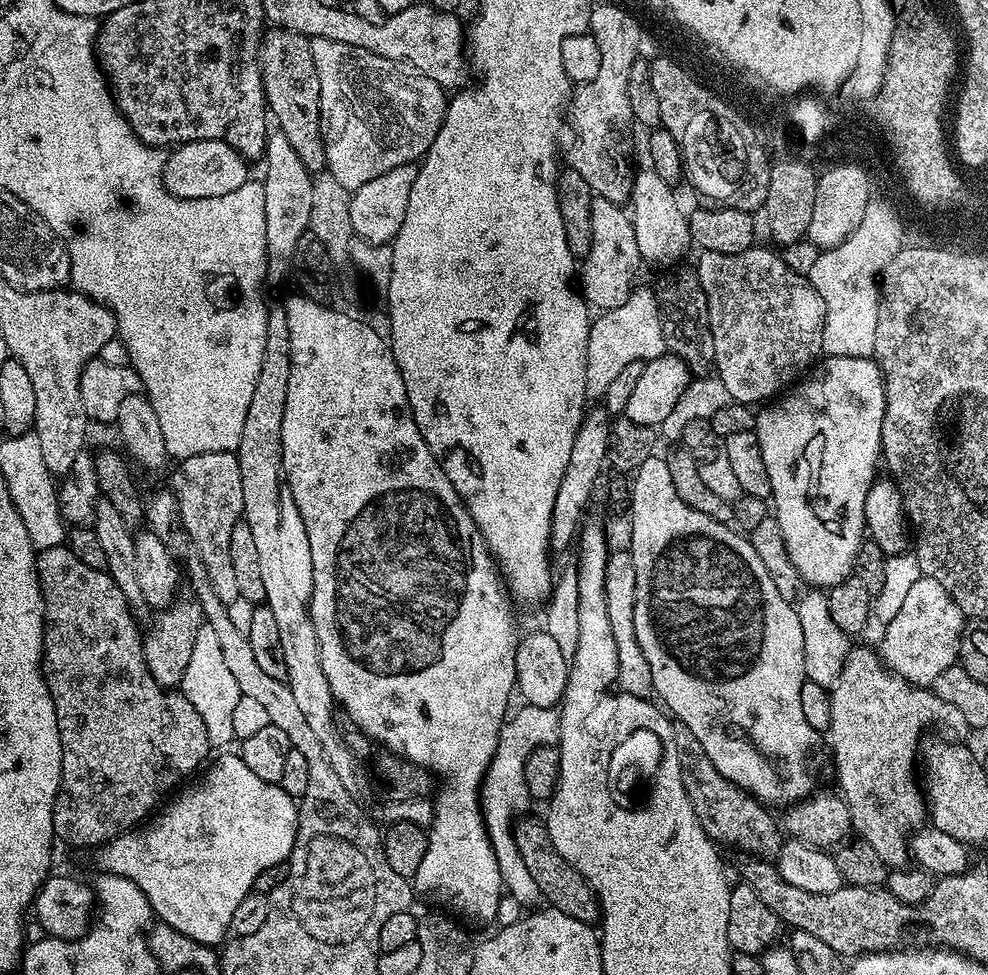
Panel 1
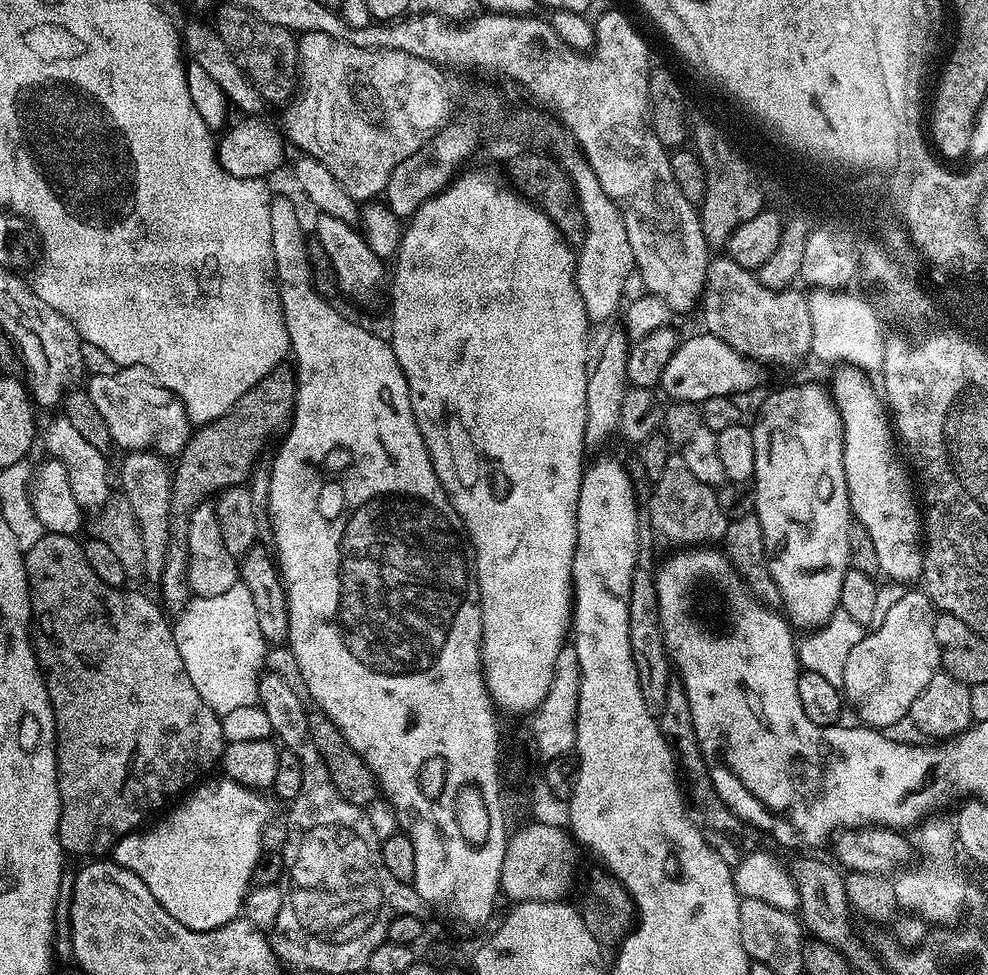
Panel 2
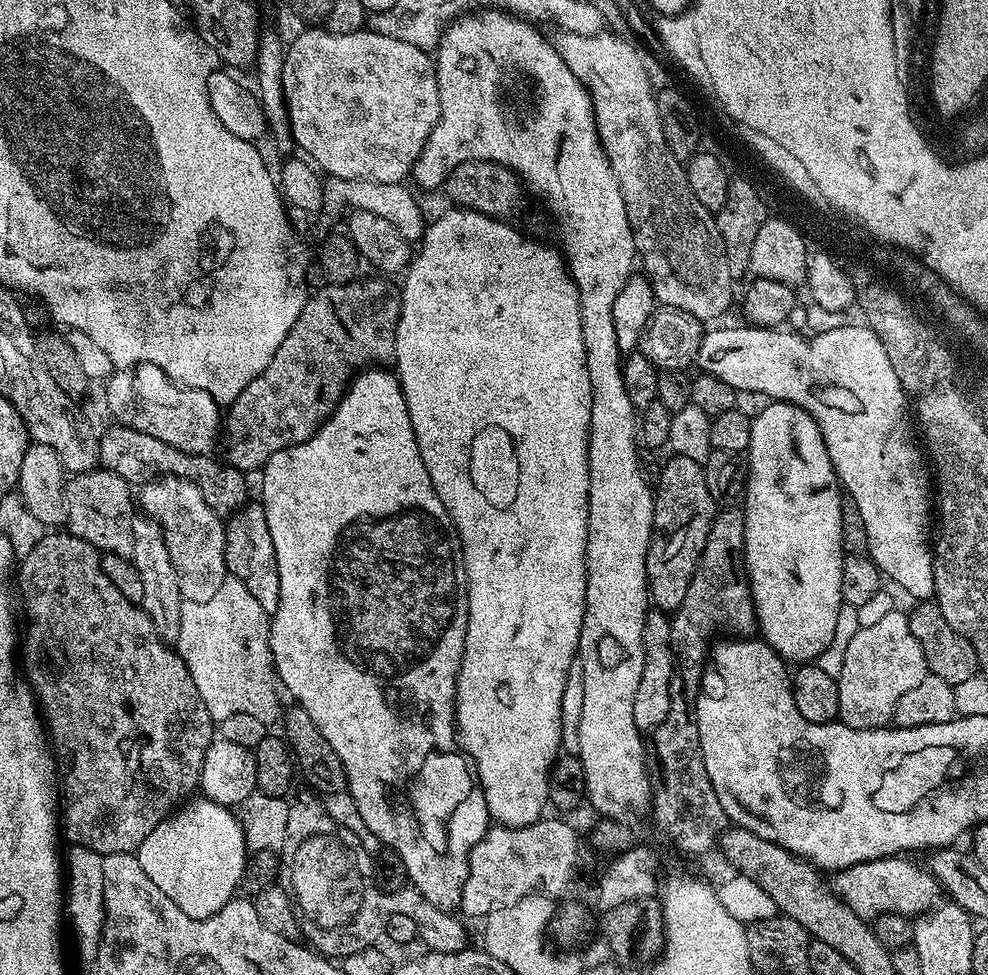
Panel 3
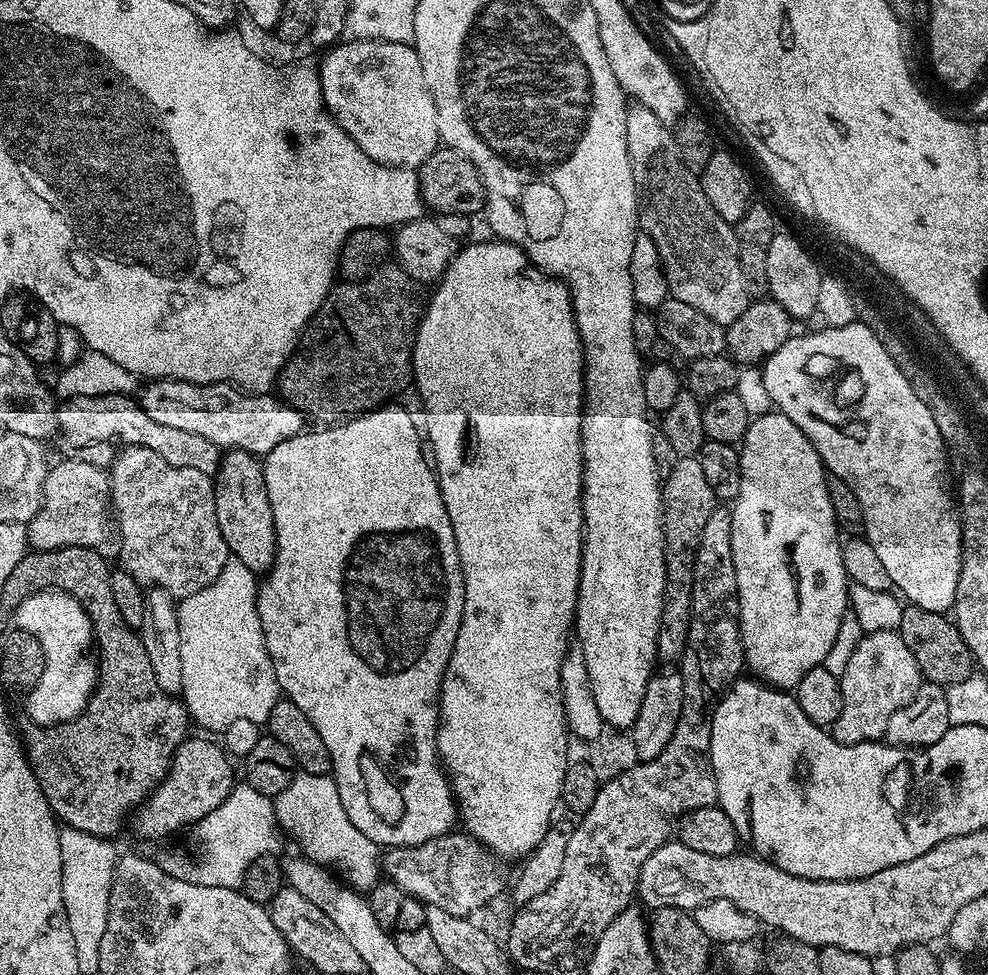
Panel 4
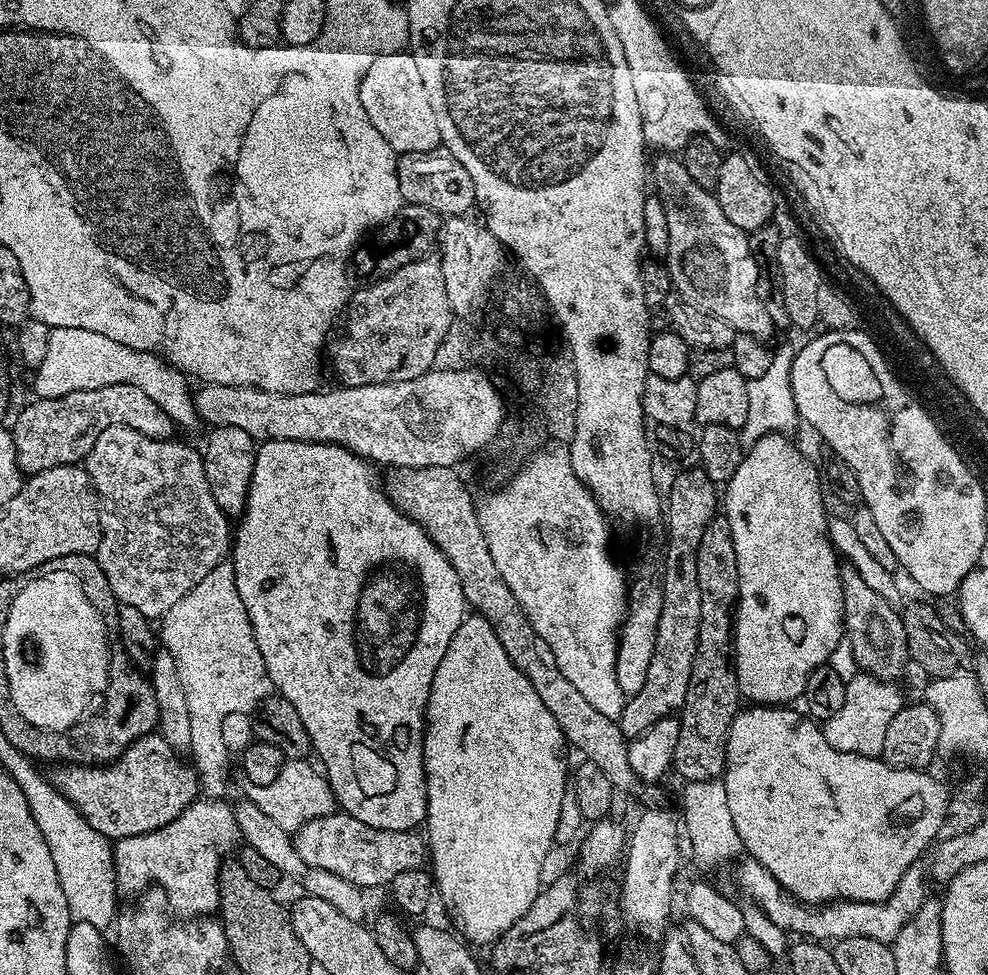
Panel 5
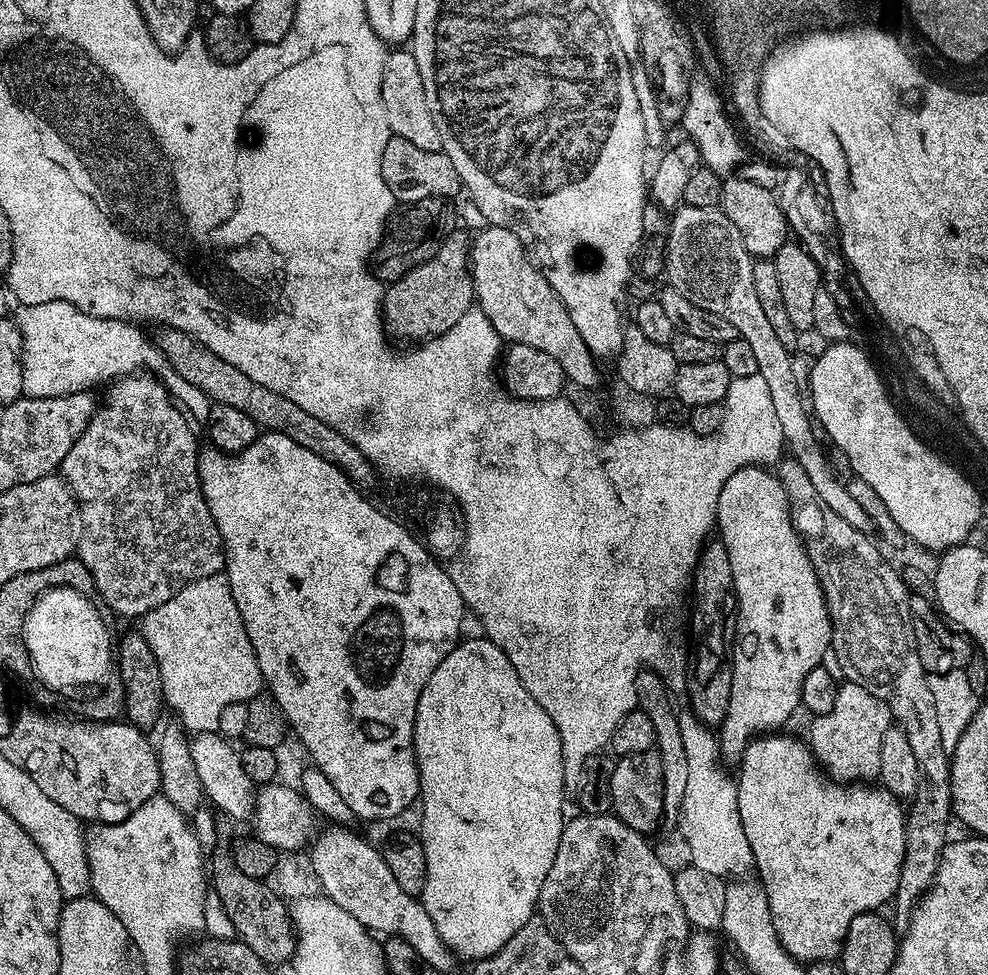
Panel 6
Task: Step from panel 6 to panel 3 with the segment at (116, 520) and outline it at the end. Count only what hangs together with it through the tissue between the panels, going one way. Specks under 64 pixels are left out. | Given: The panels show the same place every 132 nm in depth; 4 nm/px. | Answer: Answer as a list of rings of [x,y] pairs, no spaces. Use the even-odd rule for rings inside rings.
[[[157,476],[145,483],[138,492],[138,508],[145,517],[156,520],[164,531],[166,550],[170,552],[170,562],[174,562],[174,574],[178,574],[178,590],[185,600],[190,602],[206,602],[222,587],[228,574],[226,566],[226,527],[225,521],[210,506],[206,506],[206,498],[202,498],[202,490],[194,482],[177,476]]]

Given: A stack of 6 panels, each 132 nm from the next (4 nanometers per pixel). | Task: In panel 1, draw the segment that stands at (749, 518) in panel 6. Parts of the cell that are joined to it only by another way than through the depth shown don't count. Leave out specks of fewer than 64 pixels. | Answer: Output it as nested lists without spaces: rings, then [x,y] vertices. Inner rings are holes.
[[[825,355],[807,378],[756,412],[754,431],[758,446],[762,446],[766,474],[770,474],[770,504],[782,530],[786,552],[794,562],[794,570],[798,570],[805,585],[813,589],[833,588],[853,575],[856,555],[866,539],[866,494],[878,479],[876,467],[882,464],[880,443],[885,410],[884,373],[875,359]]]

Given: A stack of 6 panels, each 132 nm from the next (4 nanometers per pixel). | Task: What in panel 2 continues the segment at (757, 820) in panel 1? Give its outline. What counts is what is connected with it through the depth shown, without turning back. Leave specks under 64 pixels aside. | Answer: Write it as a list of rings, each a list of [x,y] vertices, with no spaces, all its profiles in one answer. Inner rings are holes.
[[[672,686],[668,689],[668,696],[664,699],[662,711],[659,713],[658,723],[662,734],[672,745],[673,753],[678,754],[678,764],[682,769],[683,779],[692,787],[692,796],[690,792],[690,804],[702,825],[704,841],[710,845],[718,855],[724,859],[730,866],[735,866],[742,862],[750,853],[757,851],[756,836],[757,829],[745,820],[739,820],[733,812],[722,802],[722,798],[716,793],[716,788],[712,784],[712,779],[708,776],[708,766],[704,762],[704,756],[700,753],[700,743],[694,730],[694,722],[690,714],[688,705],[688,695],[679,687]],[[688,779],[688,780],[687,780]],[[693,804],[693,805],[692,805]],[[700,815],[700,816],[699,816]],[[704,823],[704,824],[703,824]]]

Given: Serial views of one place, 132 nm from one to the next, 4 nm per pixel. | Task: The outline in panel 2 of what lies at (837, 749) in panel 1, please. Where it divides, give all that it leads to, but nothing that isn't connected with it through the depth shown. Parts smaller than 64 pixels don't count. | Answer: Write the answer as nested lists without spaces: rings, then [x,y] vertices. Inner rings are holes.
[[[933,814],[915,829],[914,848],[920,851],[920,864],[905,866],[891,877],[897,905],[901,909],[911,910],[932,926],[948,926],[960,916],[964,908],[964,895],[968,888],[962,877],[956,873],[956,864],[952,861],[954,852],[954,824],[944,814]]]

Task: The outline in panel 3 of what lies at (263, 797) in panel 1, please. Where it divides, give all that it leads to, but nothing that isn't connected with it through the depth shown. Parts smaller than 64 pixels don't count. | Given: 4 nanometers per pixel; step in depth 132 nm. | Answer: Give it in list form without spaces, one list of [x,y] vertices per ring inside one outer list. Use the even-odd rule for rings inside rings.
[[[192,798],[177,807],[161,824],[154,826],[154,830],[146,834],[146,842],[142,842],[134,854],[138,858],[138,866],[146,870],[146,878],[150,878],[150,882],[154,882],[154,886],[158,886],[158,890],[162,890],[162,894],[166,894],[166,898],[170,898],[170,902],[182,910],[182,914],[195,920],[205,920],[218,914],[218,910],[222,910],[222,906],[229,904],[237,895],[244,879],[244,865],[248,863],[250,849],[244,840],[239,815],[231,807],[213,800]]]

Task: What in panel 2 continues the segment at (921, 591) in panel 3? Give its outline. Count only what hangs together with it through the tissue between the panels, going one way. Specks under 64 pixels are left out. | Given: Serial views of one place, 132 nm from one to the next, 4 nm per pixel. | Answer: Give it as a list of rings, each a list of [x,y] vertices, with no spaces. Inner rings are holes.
[[[701,334],[681,339],[676,353],[660,371],[659,391],[664,391],[669,401],[681,401],[699,405],[706,398],[729,396],[733,392],[745,391],[758,384],[757,365],[738,350],[734,350],[717,336]],[[851,366],[837,367],[832,376],[831,396],[838,414],[844,423],[844,473],[848,487],[848,501],[852,507],[855,523],[866,526],[866,534],[874,541],[878,553],[878,566],[889,581],[911,585],[911,580],[919,581],[924,575],[924,550],[922,547],[922,518],[918,513],[918,496],[912,493],[913,477],[898,451],[894,439],[894,428],[881,393],[871,384],[869,373]]]

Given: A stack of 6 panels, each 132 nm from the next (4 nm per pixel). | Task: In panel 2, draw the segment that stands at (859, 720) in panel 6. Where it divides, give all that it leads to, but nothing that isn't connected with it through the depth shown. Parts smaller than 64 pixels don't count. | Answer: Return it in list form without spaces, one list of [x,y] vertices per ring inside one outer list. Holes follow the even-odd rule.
[[[906,590],[890,610],[886,610],[886,618],[865,631],[864,637],[854,646],[854,650],[847,656],[842,696],[845,701],[852,703],[852,708],[861,716],[867,727],[877,730],[888,730],[891,724],[896,724],[907,717],[910,706],[936,672],[941,671],[938,638],[934,638],[934,622],[938,615],[937,609],[932,607],[932,601],[923,590]]]

